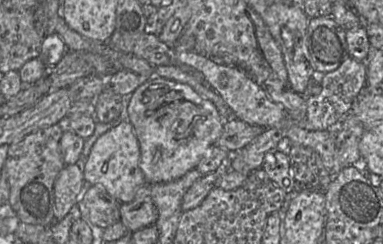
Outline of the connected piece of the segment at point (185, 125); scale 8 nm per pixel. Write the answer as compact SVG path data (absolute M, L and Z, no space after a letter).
M159 76L149 78L131 94L127 114L139 142L146 184L170 182L196 168L205 152L216 144L224 125L210 100L187 84Z

